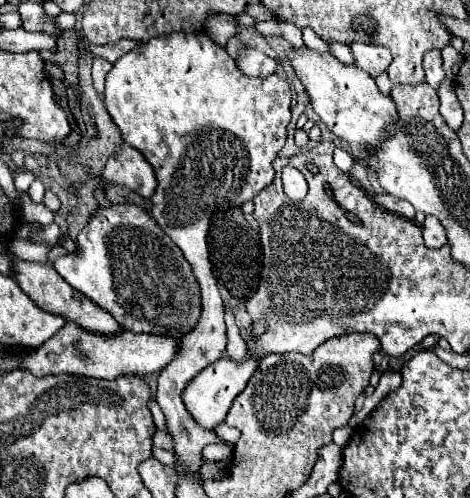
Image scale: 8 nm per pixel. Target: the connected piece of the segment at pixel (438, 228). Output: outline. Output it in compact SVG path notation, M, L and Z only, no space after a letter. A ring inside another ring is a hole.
M427 215L423 221L423 241L429 249L437 249L441 245L447 243L447 233L443 229L443 225L437 221L437 217Z

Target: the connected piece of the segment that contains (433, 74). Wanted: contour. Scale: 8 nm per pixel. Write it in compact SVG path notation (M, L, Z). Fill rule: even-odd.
M433 49L433 51L427 51L425 53L425 59L423 59L423 69L425 69L425 75L427 75L427 83L437 89L439 83L443 81L445 77L445 71L441 67L441 51L439 49Z

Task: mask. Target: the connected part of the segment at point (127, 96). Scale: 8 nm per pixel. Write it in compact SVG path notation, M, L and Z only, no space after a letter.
M173 33L169 37L149 39L141 47L123 55L107 73L103 103L109 117L119 127L123 141L141 151L141 155L151 163L159 183L159 195L151 197L151 215L159 223L159 227L171 237L171 241L181 247L185 259L193 265L193 273L201 287L203 311L199 323L189 335L179 341L179 357L175 357L175 361L171 361L167 369L159 373L159 385L155 395L167 417L169 435L175 441L175 453L179 463L187 465L191 473L197 473L201 465L201 449L211 443L225 443L213 431L207 431L197 425L187 413L181 399L181 393L187 383L209 363L221 359L227 345L223 299L217 291L217 281L211 271L207 249L209 221L211 215L219 209L233 209L251 201L265 185L273 181L273 159L285 145L287 125L291 121L289 85L279 75L271 75L265 79L251 79L243 75L235 61L227 55L227 51L217 47L205 33Z

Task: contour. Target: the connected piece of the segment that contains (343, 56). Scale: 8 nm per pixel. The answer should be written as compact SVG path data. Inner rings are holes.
M329 43L329 49L331 49L331 53L339 59L339 61L345 61L345 63L353 63L353 57L351 57L351 51L349 51L349 47L347 45L343 45L343 43Z

